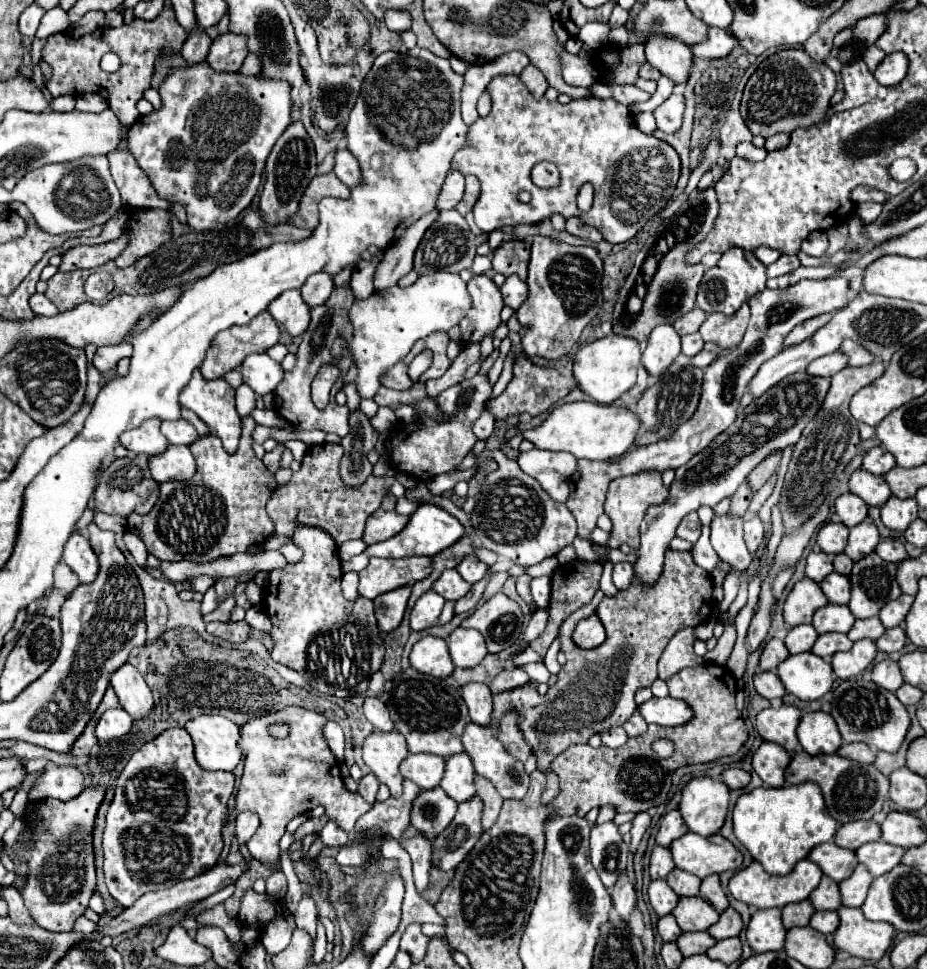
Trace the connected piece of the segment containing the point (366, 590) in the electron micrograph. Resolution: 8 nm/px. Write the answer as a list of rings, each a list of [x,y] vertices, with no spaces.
[[[370,557],[364,571],[358,573],[358,593],[366,599],[376,599],[398,587],[414,585],[432,573],[430,557],[404,557],[404,559],[380,559]]]

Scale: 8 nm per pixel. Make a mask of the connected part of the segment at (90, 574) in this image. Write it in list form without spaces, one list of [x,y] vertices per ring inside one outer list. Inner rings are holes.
[[[72,533],[72,537],[68,539],[68,543],[64,547],[62,559],[80,577],[80,583],[92,583],[96,579],[100,565],[98,565],[96,553],[92,551],[92,547],[84,535]]]

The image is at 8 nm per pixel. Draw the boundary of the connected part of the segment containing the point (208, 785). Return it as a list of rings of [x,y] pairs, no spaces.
[[[168,729],[148,741],[132,755],[116,783],[116,795],[106,815],[104,829],[104,873],[108,893],[126,909],[148,891],[172,887],[182,879],[192,879],[216,865],[224,839],[222,829],[228,823],[228,799],[234,791],[234,773],[204,771],[192,751],[192,739],[186,729]]]

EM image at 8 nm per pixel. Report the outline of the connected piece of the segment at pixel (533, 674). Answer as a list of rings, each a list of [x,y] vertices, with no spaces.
[[[529,663],[523,667],[532,681],[547,683],[551,674],[543,663]]]

